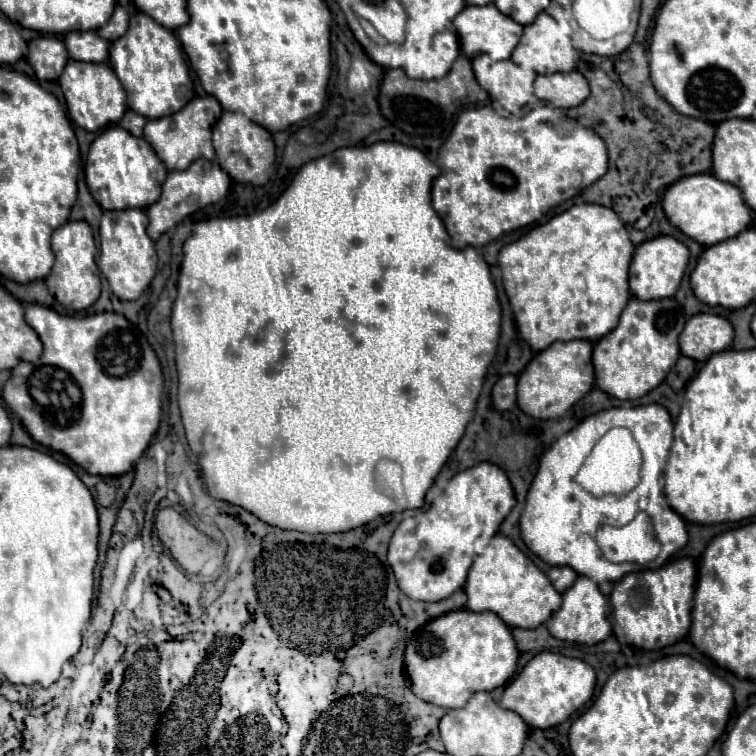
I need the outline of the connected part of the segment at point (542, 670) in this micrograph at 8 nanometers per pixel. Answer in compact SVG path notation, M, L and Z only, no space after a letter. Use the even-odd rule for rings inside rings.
M544 651L528 661L522 673L504 689L500 705L518 713L534 729L548 729L564 723L570 715L582 709L592 699L594 687L596 673L588 663Z

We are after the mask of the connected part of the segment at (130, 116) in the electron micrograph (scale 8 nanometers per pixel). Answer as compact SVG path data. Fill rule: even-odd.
M126 111L124 117L122 117L122 121L120 121L120 127L126 129L126 131L130 131L134 137L142 137L144 125L146 125L146 119L140 117L140 115L134 113L134 111Z

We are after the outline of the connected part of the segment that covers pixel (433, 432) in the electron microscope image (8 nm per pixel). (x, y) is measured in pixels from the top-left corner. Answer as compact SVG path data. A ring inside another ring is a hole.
M380 141L380 143L374 143L370 147L342 147L342 149L336 149L334 153L330 153L330 155L324 155L320 159L306 163L296 173L292 185L264 211L250 215L250 217L228 217L228 219L216 217L216 219L202 221L202 223L194 225L192 235L184 243L184 259L182 259L180 277L178 277L178 297L173 302L170 323L172 323L174 345L176 345L180 415L184 429L186 429L188 445L196 455L200 455L200 467L202 467L208 491L214 499L238 505L238 507L250 511L252 515L256 515L260 521L264 521L268 525L274 525L274 527L280 527L280 529L294 529L294 531L302 531L302 533L342 533L342 531L362 527L362 525L374 521L376 517L384 517L384 515L398 513L398 511L404 511L404 509L418 509L418 507L424 505L426 491L432 487L436 475L440 473L440 469L448 461L450 453L456 449L458 441L462 439L462 435L466 431L466 425L474 417L474 407L476 407L478 395L482 391L486 371L488 371L488 367L490 367L490 363L496 355L496 347L498 347L498 339L500 339L500 319L502 319L502 311L500 311L500 303L498 303L498 297L496 297L496 287L494 287L488 263L482 259L482 255L474 247L468 247L468 249L450 247L450 237L444 229L444 223L432 207L430 187L432 187L432 179L436 179L440 172L439 167L436 167L422 151L418 151L414 147L406 147L402 143ZM380 459L392 459L398 465L402 465L404 499L394 499L386 493L378 493L376 481L374 481L374 469L376 469L376 463Z

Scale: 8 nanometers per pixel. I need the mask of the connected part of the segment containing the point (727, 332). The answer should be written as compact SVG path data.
M700 313L688 319L684 333L680 335L680 351L694 361L706 361L712 353L728 349L732 337L734 329L728 319Z

